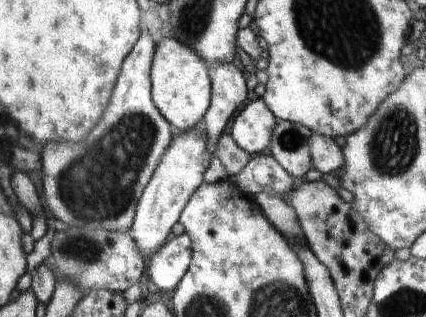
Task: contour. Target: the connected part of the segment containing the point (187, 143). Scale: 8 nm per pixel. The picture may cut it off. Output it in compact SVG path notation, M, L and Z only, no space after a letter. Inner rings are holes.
M201 124L191 127L190 129L181 131L180 134L175 135L164 150L150 181L143 189L142 195L138 200L135 216L133 219L132 227L130 228L129 235L137 243L138 249L148 258L154 254L155 251L164 245L168 233L171 232L174 224L179 221L180 214L190 199L190 196L200 187L203 182L204 172L210 165L212 155L206 150L207 132Z

